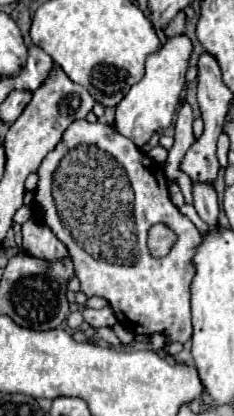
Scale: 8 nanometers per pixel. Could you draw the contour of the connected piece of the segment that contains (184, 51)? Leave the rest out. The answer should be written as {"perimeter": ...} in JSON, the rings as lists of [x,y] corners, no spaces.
{"perimeter":[[[172,36],[168,42],[152,56],[146,58],[146,74],[144,78],[130,88],[130,92],[122,98],[116,106],[114,126],[116,132],[130,138],[138,148],[150,140],[152,134],[162,132],[166,126],[172,124],[176,108],[180,104],[180,92],[186,84],[186,70],[188,58],[192,52],[192,42],[186,36]]]}

